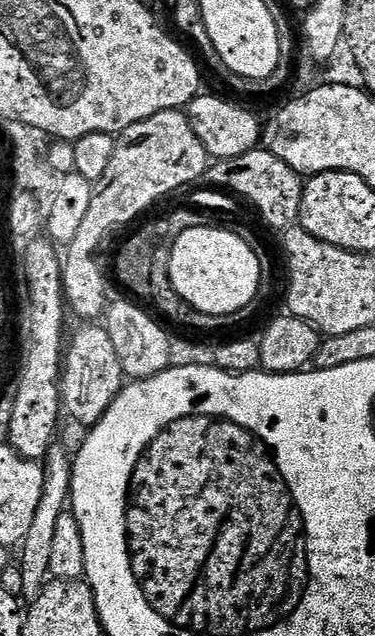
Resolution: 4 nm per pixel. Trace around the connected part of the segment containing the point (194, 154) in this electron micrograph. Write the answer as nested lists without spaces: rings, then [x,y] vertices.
[[[165,110],[156,116],[148,116],[148,120],[140,120],[140,124],[132,124],[132,128],[123,130],[117,135],[112,152],[112,161],[108,163],[108,169],[104,176],[94,183],[92,192],[92,205],[88,207],[88,213],[76,232],[76,240],[68,243],[64,250],[64,265],[62,268],[62,288],[66,291],[66,300],[71,311],[74,310],[82,317],[82,320],[98,320],[105,315],[108,309],[108,297],[106,298],[106,274],[98,263],[94,253],[102,246],[102,237],[109,230],[117,226],[126,226],[133,218],[138,218],[153,202],[161,200],[165,194],[186,186],[189,182],[201,179],[208,169],[208,155],[204,144],[196,136],[189,117],[182,110]]]

